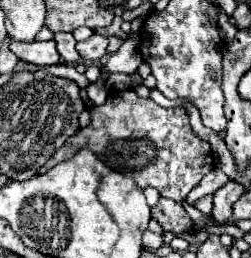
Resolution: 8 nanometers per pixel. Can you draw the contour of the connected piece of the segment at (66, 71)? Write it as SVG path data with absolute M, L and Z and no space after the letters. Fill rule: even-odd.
M56 65L56 67L46 67L46 71L50 71L52 75L58 75L58 77L66 77L66 79L72 79L76 81L82 89L86 89L90 85L90 81L86 79L86 75L78 73L72 65Z

